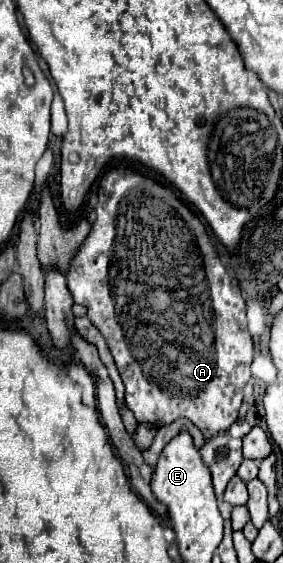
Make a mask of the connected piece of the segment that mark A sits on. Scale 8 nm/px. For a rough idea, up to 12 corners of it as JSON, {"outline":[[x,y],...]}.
{"outline":[[109,172],[67,286],[137,422],[239,416],[245,300],[171,188]]}

